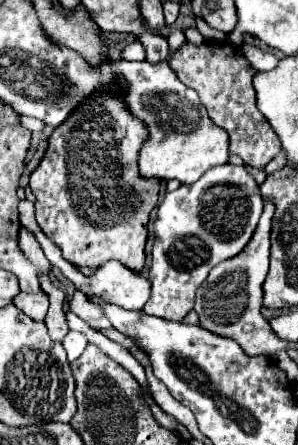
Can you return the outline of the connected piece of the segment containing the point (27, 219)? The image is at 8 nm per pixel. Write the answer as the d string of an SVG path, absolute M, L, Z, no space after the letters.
M24 199L24 202L20 202L20 222L22 222L24 228L28 228L28 230L36 236L36 240L38 240L40 248L44 250L44 256L50 260L50 264L58 266L58 268L64 272L64 276L66 276L70 282L74 282L76 290L80 290L88 300L92 300L92 302L98 300L98 302L104 302L104 304L116 304L116 306L120 306L120 308L124 308L124 310L140 310L140 308L146 304L146 300L150 298L150 284L148 284L148 280L142 278L138 272L128 270L126 266L122 266L122 264L116 262L116 260L106 262L104 266L100 266L100 268L98 268L94 274L90 274L90 276L84 276L84 274L78 272L76 268L72 268L72 264L62 258L60 248L40 230L38 222L34 220L34 204L27 201L27 199Z

